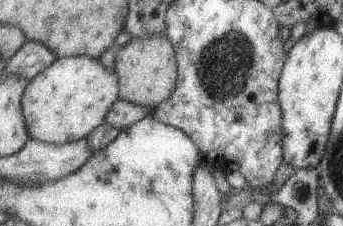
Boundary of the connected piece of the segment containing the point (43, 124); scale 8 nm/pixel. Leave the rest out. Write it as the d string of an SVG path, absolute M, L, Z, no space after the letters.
M87 55L61 57L53 66L36 76L25 93L24 109L32 138L60 145L87 138L92 130L105 122L107 113L113 108L114 102L119 100L120 86L118 74L99 59Z

